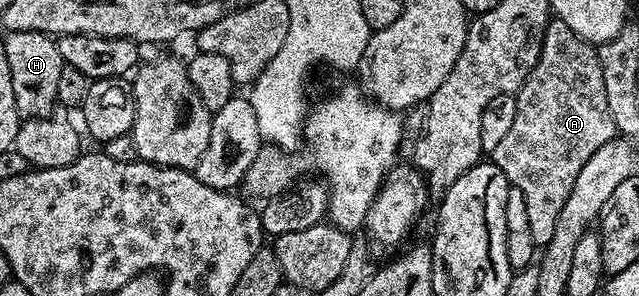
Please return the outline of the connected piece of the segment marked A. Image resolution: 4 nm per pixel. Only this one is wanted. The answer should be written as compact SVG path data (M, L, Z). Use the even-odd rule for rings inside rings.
M551 18L542 38L540 57L534 68L531 69L530 76L518 88L516 96L516 117L513 118L513 124L510 126L508 133L501 138L500 143L492 152L492 162L501 169L511 187L520 189L520 193L524 193L524 205L528 205L528 226L532 229L532 241L536 245L545 245L548 241L552 241L552 233L556 233L556 221L560 218L560 209L564 209L564 201L568 201L568 193L572 193L572 185L576 185L576 177L580 173L580 169L584 169L588 157L592 157L592 153L596 153L596 149L600 149L600 145L604 145L608 140L615 138L616 135L612 113L608 109L608 89L604 89L604 73L600 69L598 47L593 43L584 42L579 35L572 33L572 29L568 29L568 25L564 25L562 19Z

